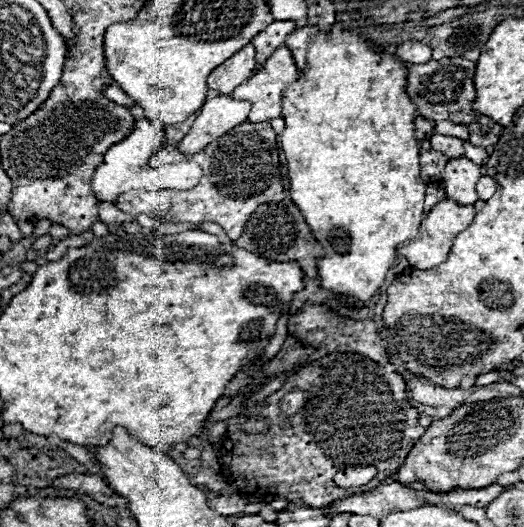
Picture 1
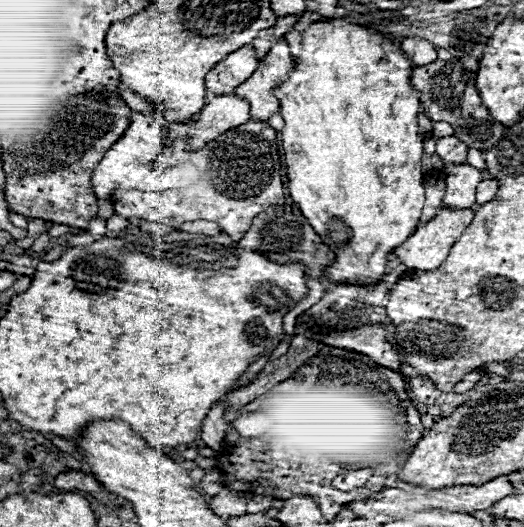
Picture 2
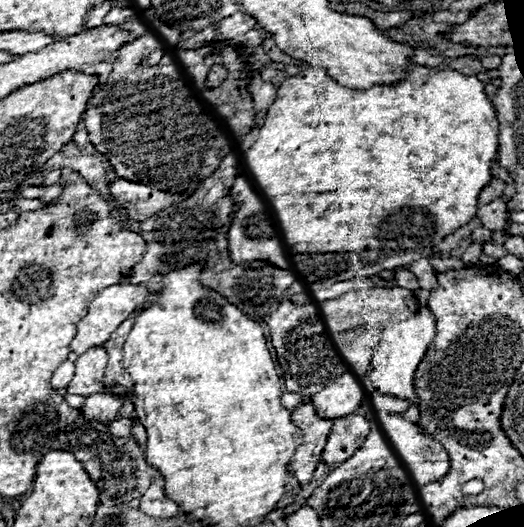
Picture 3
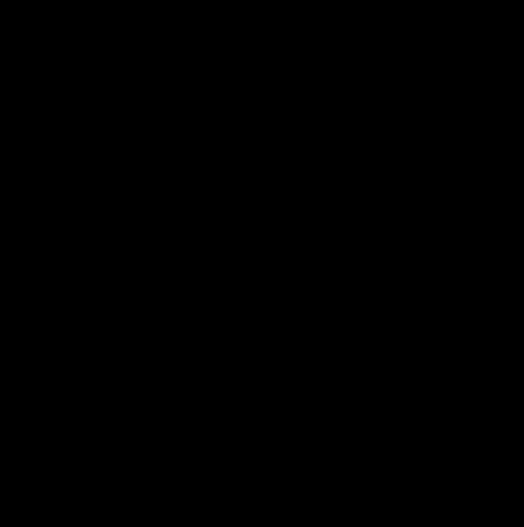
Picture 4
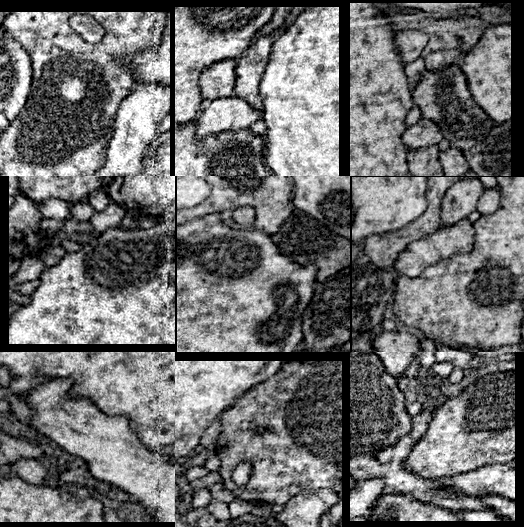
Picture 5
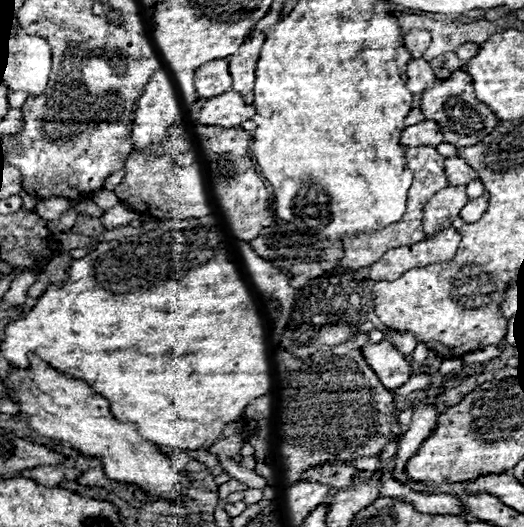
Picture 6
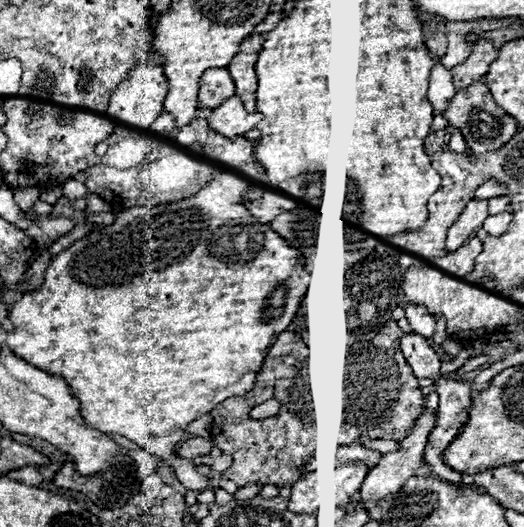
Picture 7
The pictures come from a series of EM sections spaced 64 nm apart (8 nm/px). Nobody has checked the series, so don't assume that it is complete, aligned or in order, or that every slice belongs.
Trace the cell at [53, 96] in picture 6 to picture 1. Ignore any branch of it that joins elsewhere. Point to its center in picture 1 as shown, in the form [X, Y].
[51, 157]

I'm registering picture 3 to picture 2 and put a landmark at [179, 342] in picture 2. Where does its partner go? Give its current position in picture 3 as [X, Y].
[313, 178]

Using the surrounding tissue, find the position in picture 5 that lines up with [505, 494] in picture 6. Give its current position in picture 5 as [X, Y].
[506, 484]

